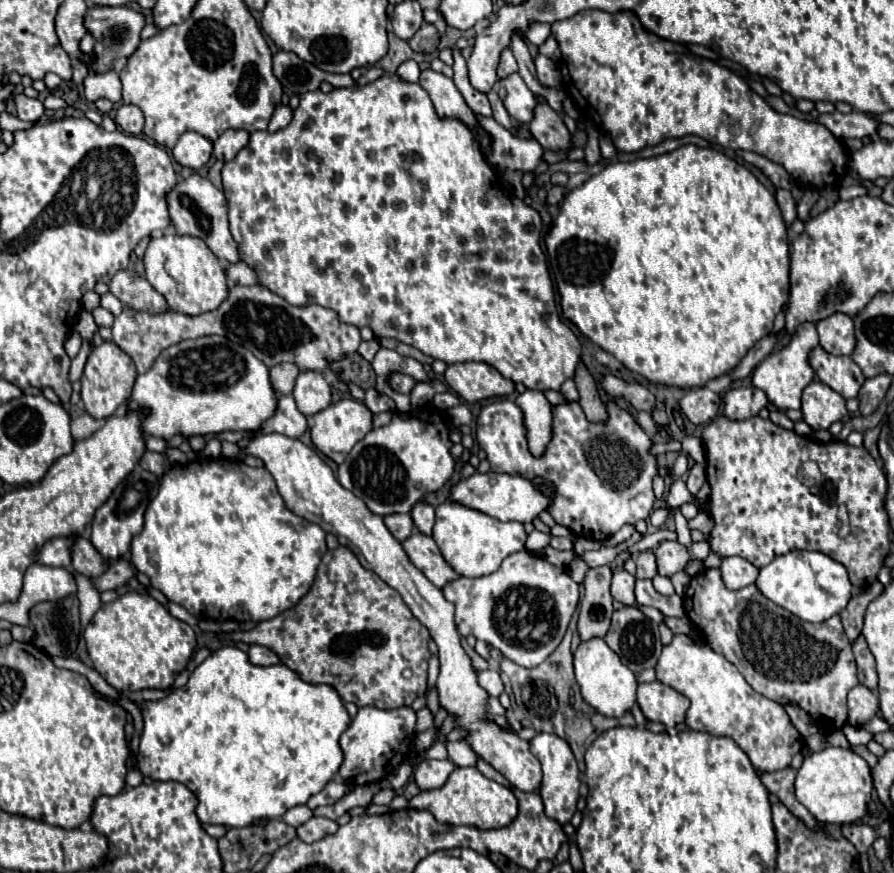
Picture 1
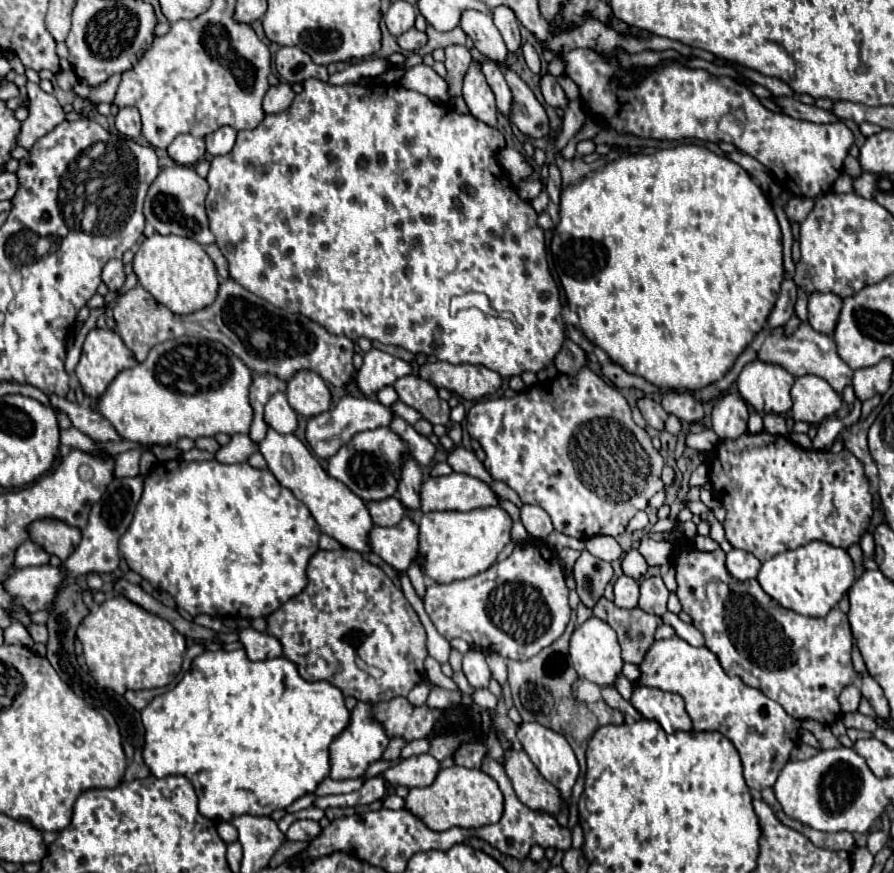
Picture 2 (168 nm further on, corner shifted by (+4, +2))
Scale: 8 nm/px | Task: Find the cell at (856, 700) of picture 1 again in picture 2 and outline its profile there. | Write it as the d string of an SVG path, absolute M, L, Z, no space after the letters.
M847 686L841 696L839 696L839 706L841 706L841 712L857 712L857 706L859 706L859 700L861 700L861 692L857 690L857 686Z

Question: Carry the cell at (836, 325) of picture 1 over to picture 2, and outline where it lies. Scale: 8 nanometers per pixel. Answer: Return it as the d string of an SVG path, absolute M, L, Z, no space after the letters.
M815 292L809 294L809 324L823 334L831 334L835 330L839 312L841 312L841 298L831 292Z

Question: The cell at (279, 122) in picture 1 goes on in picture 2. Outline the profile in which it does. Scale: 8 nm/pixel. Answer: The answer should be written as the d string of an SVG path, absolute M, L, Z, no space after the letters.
M279 82L277 86L269 86L265 98L263 98L263 110L267 114L277 114L287 110L287 106L291 106L293 102L293 90L287 82Z

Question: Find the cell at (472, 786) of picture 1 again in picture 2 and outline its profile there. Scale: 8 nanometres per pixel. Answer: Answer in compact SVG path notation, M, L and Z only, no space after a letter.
M451 766L451 768L439 770L431 786L411 788L409 796L405 798L405 808L435 832L443 832L453 826L475 830L475 828L499 822L503 814L503 794L497 782L489 778L483 770Z

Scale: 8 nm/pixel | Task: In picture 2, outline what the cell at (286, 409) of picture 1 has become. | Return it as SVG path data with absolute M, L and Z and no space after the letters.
M275 392L265 406L265 422L281 434L291 434L297 428L297 414L289 406L285 392Z

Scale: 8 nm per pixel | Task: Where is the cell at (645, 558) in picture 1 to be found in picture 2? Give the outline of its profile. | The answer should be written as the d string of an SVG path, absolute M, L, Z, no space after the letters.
M635 548L629 550L629 552L625 552L625 556L621 558L621 570L623 570L623 574L625 576L631 576L635 580L641 580L645 576L647 568L649 566L647 566L645 558Z

